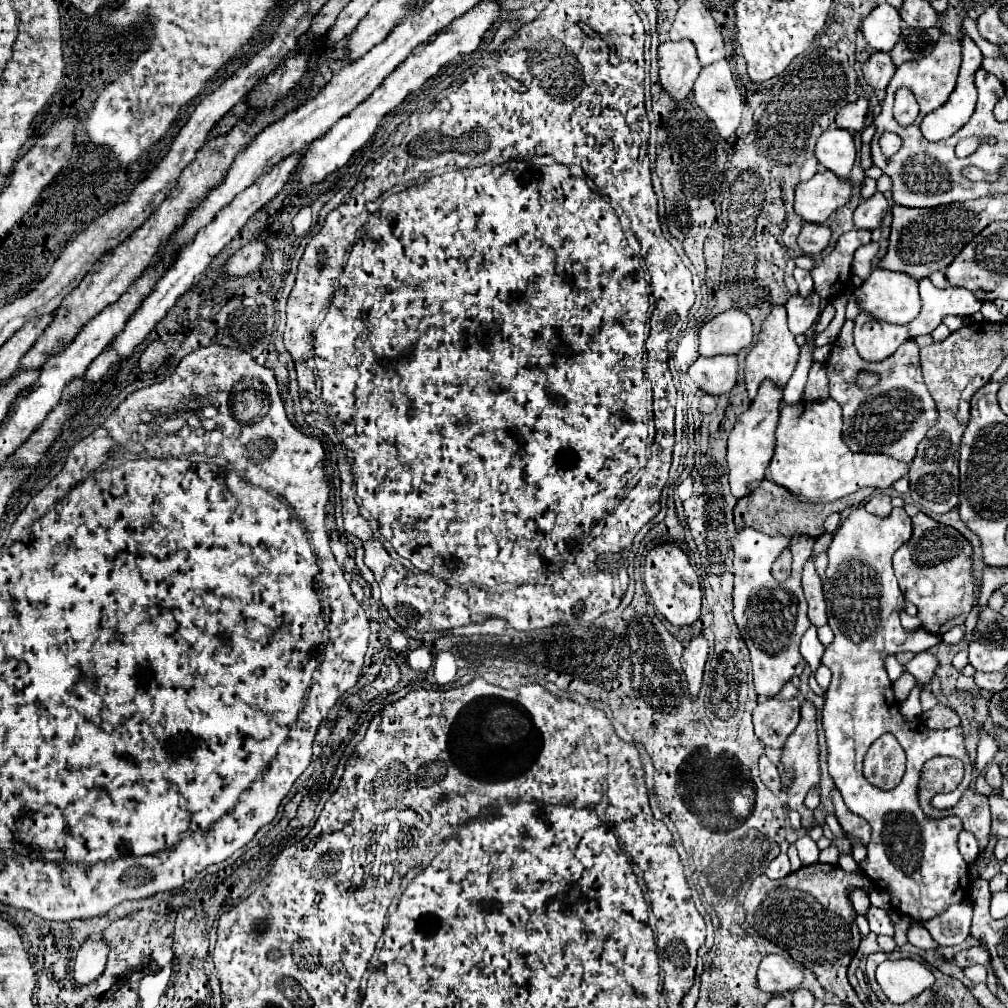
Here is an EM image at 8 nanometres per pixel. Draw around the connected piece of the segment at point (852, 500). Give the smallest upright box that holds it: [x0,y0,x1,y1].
[734,480,858,536]

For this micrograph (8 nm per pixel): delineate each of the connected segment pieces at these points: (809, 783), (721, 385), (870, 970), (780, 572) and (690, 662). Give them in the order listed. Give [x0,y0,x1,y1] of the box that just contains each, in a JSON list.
[[782,700,820,828],[690,356,738,396],[866,954,880,986],[772,550,790,580],[682,636,708,698]]

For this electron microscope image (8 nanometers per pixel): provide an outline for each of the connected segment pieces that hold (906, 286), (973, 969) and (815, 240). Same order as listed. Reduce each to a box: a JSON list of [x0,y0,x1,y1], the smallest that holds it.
[[854,268,920,324],[964,966,986,982],[798,224,830,256]]

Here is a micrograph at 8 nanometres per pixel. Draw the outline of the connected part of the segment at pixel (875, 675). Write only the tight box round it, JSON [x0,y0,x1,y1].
[822,506,972,920]

